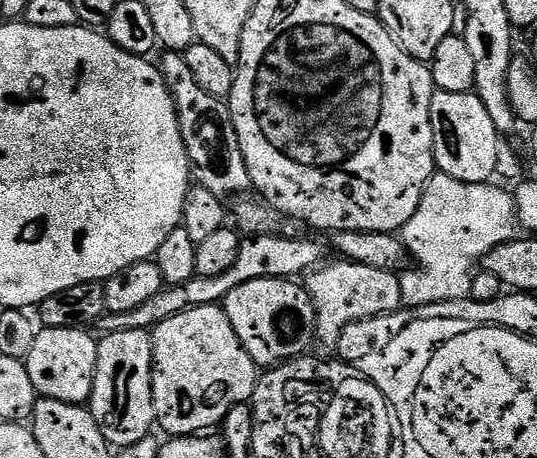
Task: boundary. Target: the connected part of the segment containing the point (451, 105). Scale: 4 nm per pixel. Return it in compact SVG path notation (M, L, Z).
M434 90L431 97L431 129L433 130L433 161L436 170L447 177L455 177L455 181L464 183L487 183L496 176L496 145L499 140L499 132L495 129L495 121L491 121L483 101L475 93L447 93L446 91Z

